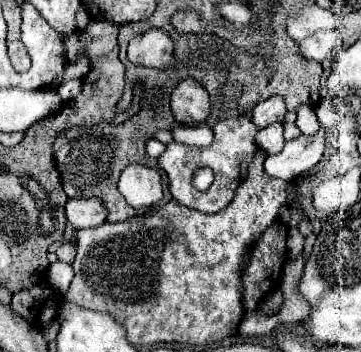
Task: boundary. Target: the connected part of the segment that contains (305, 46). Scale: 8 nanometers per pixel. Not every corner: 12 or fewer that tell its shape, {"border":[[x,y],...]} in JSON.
{"border":[[337,30],[317,32],[299,42],[305,58],[323,62],[341,46]]}

